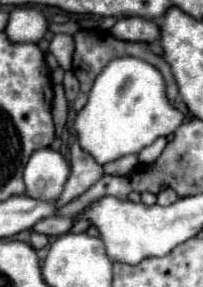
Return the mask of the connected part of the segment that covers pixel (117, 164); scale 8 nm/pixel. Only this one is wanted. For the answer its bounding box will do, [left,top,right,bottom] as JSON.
[103,155,137,177]

